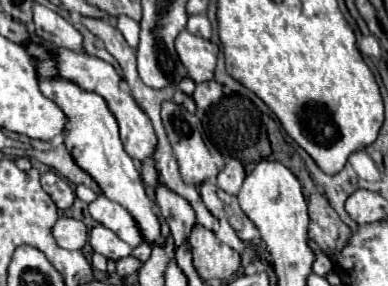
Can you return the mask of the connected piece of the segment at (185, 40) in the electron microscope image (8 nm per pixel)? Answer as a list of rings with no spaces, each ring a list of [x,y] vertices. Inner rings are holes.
[[[182,30],[174,44],[176,44],[178,58],[182,60],[190,78],[196,84],[208,82],[214,78],[218,48],[210,40],[198,38],[198,36],[190,34],[188,30]]]

